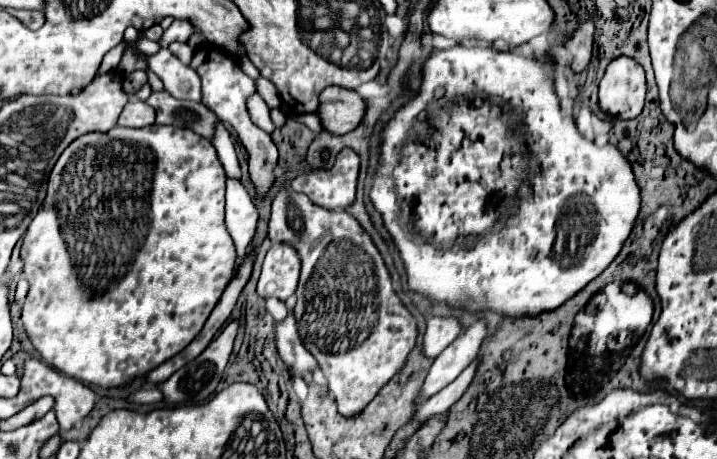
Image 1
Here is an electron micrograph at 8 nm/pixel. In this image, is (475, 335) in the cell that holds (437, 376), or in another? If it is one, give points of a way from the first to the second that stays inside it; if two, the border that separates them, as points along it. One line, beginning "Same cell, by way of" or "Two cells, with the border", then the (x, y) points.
Same cell, by way of (444, 374)

